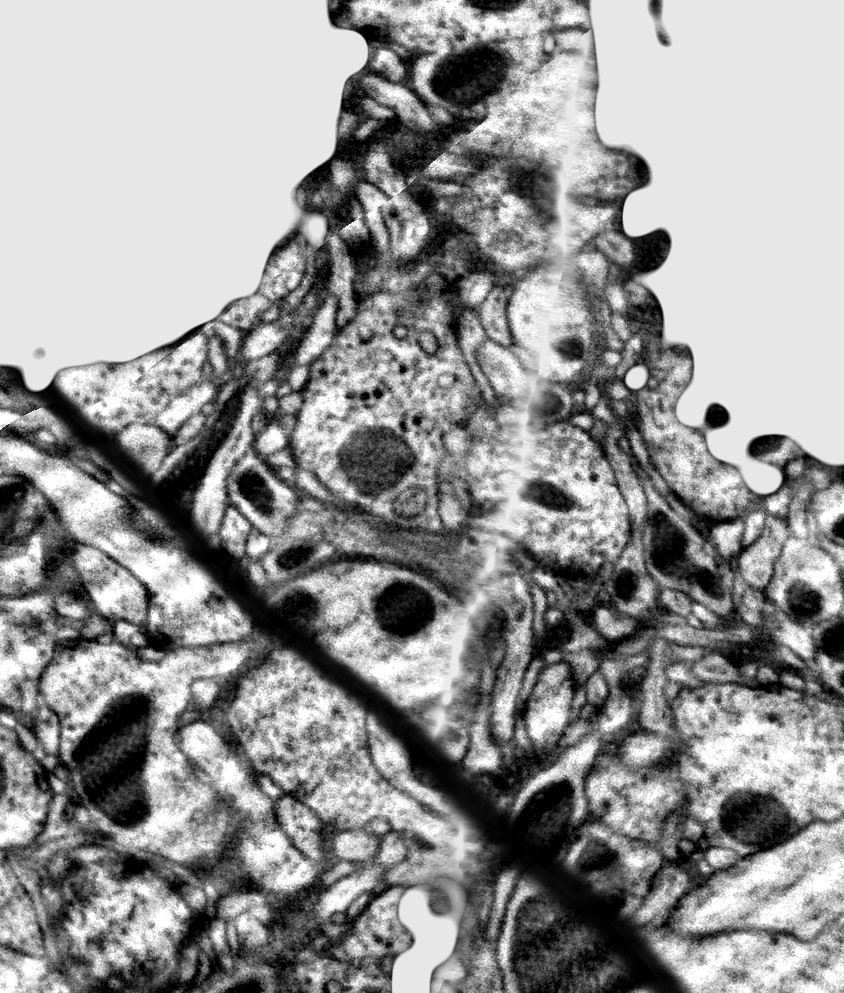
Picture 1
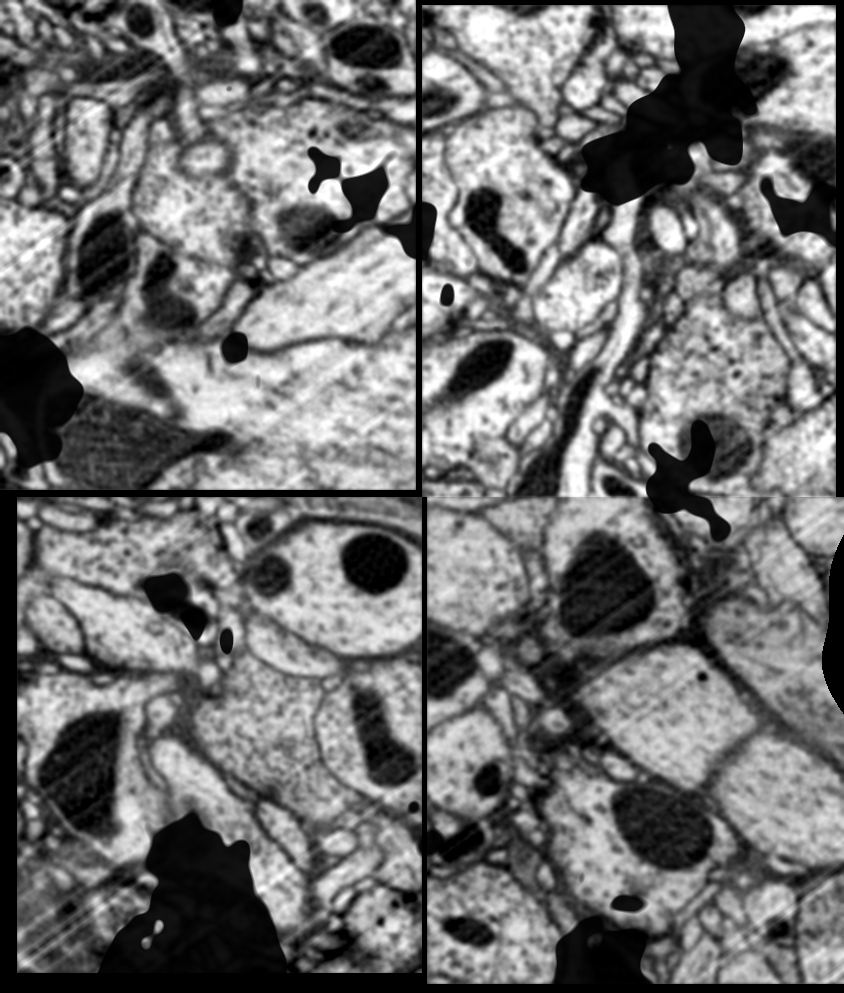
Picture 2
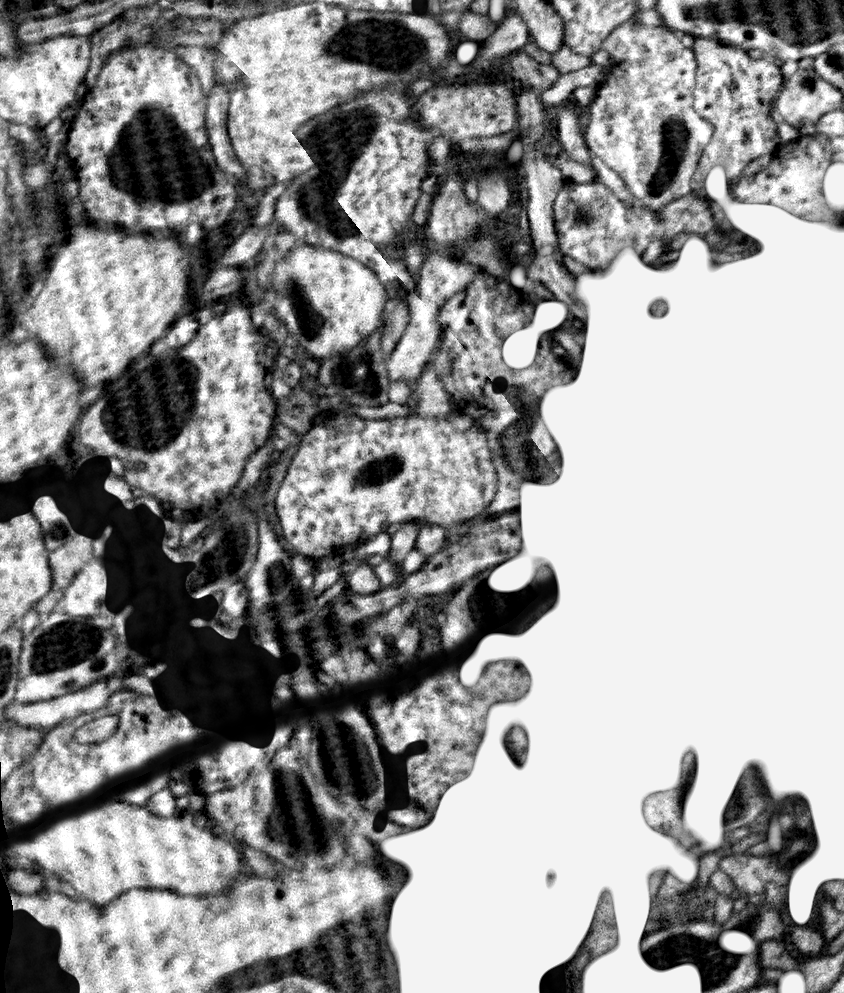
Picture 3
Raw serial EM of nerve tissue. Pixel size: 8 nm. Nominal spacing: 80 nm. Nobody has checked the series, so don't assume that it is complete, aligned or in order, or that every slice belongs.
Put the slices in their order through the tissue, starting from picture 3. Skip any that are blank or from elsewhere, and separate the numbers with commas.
3, 2, 1

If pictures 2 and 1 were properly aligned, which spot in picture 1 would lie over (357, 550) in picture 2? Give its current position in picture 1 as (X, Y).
(388, 594)

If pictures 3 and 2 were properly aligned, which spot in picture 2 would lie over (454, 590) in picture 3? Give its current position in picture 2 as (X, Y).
(417, 542)

